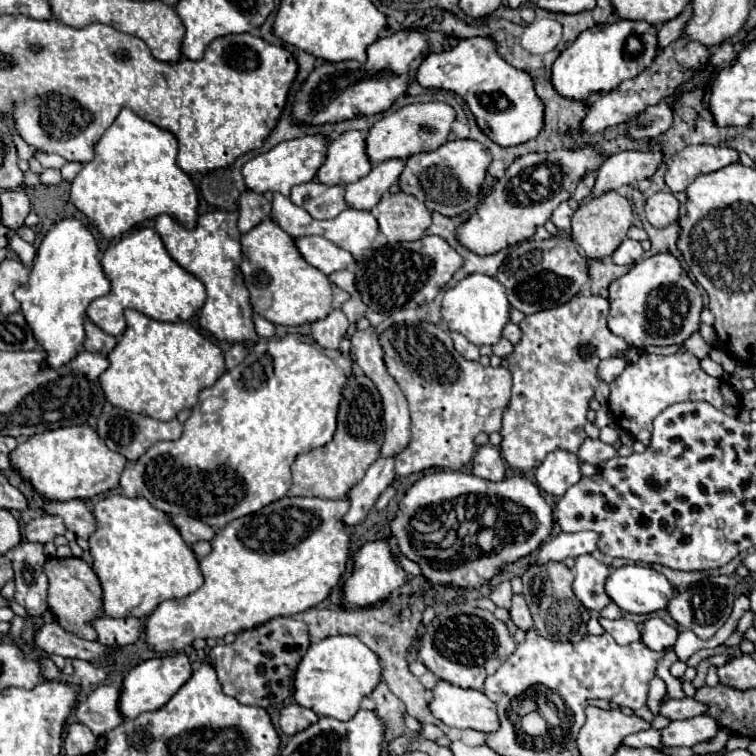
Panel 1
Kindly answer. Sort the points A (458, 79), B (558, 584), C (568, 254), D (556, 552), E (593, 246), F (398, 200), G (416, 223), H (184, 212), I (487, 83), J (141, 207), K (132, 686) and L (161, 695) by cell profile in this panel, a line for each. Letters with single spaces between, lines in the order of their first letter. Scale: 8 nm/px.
A I
B
C
D
E
F G
H J
K L

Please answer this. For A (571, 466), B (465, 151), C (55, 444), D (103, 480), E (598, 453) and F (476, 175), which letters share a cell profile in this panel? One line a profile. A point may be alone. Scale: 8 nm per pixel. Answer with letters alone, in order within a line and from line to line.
A
B F
C D
E

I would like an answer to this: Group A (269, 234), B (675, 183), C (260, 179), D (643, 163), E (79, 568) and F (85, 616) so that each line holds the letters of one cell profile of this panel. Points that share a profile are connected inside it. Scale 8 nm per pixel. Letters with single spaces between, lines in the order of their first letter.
A
B
C
D
E F

